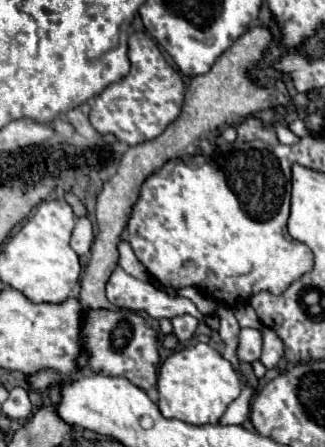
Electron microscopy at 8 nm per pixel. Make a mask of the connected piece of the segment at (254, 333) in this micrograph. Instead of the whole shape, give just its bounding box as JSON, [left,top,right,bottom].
[237,329,263,363]

